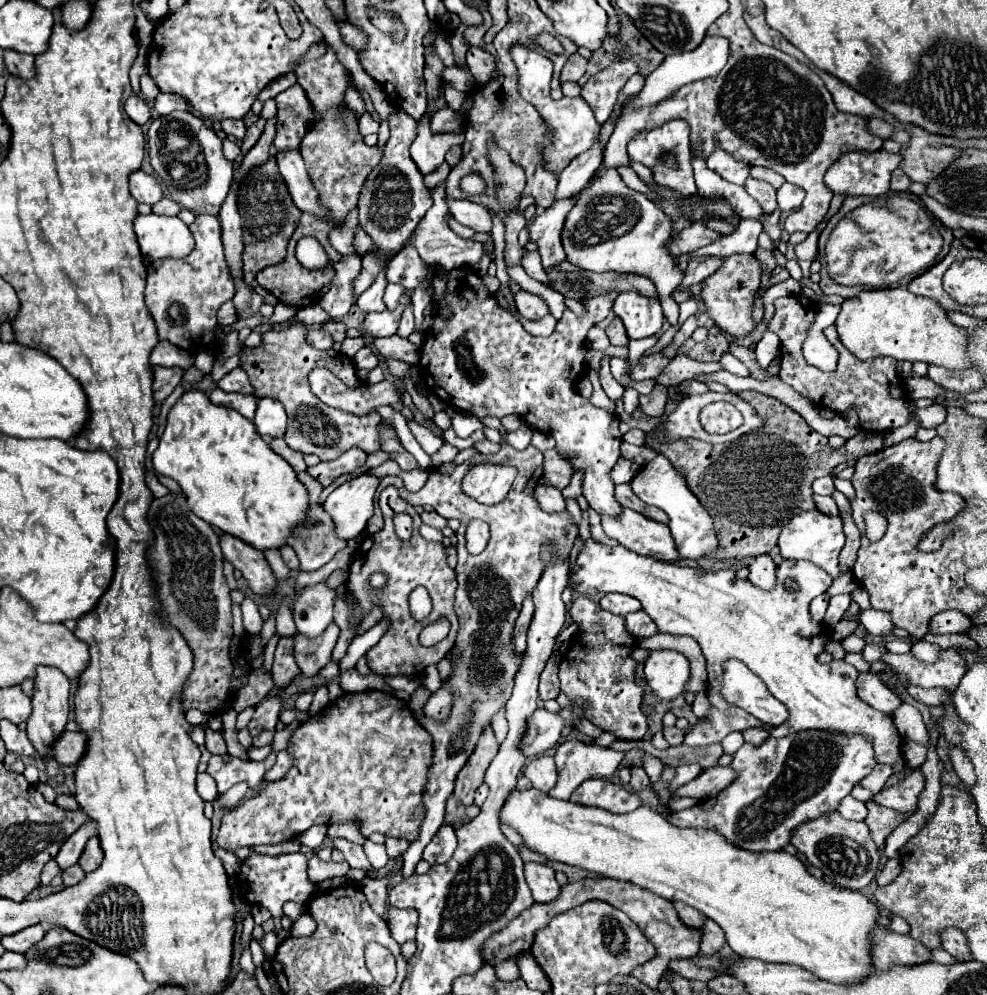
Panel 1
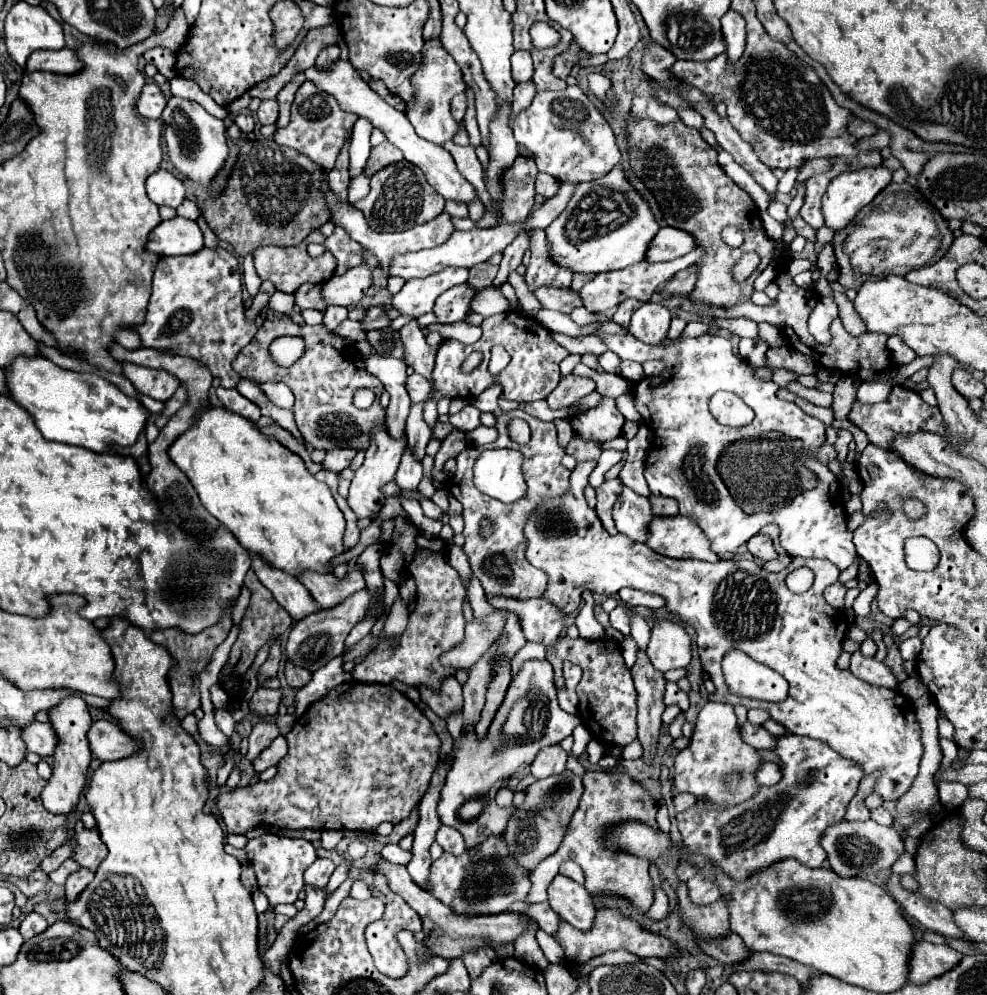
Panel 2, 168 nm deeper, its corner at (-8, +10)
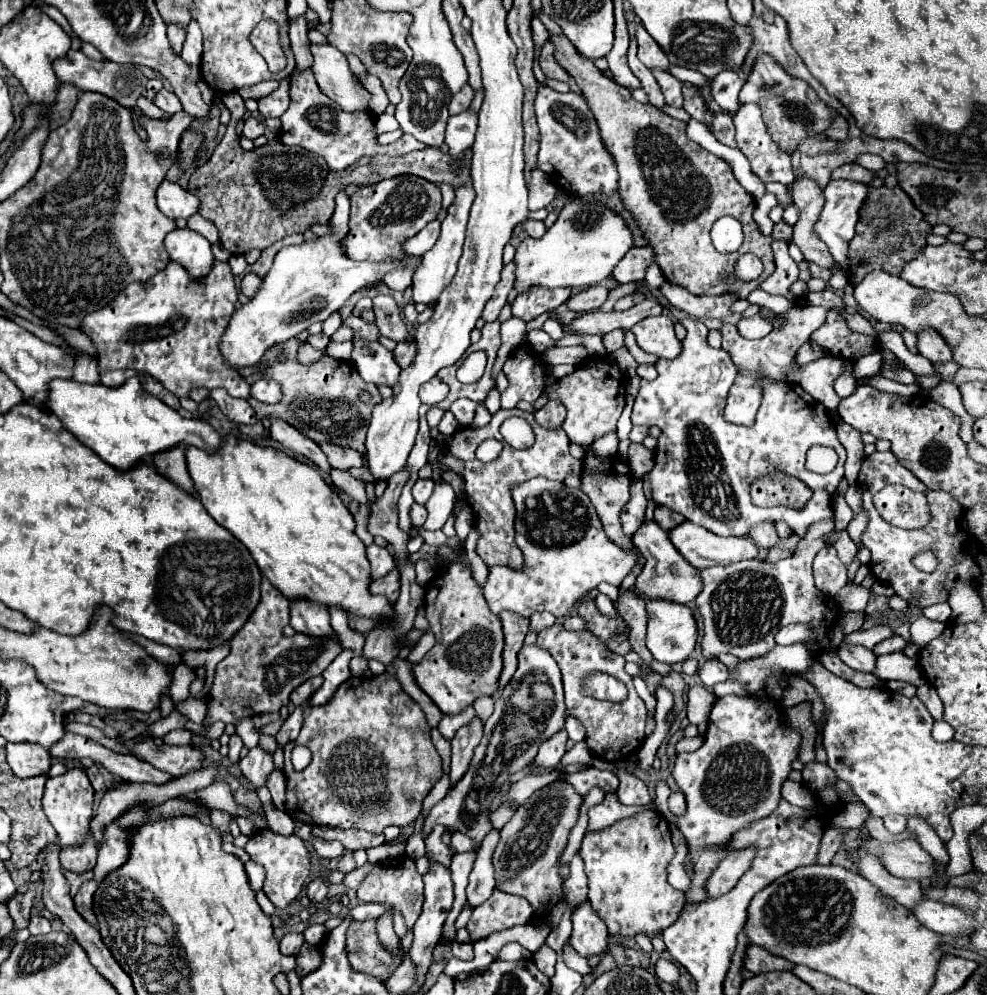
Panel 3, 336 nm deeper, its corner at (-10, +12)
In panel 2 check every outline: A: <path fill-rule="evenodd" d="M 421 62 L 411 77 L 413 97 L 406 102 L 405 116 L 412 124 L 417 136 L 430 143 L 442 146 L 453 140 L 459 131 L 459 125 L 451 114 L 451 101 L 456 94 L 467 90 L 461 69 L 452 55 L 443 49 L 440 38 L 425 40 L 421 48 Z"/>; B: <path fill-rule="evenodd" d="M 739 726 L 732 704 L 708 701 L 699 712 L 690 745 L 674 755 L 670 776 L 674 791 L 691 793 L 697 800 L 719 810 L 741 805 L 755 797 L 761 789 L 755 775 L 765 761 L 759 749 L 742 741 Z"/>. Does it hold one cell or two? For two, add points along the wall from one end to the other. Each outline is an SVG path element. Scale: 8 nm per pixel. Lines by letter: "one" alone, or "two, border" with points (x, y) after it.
A: one
B: one

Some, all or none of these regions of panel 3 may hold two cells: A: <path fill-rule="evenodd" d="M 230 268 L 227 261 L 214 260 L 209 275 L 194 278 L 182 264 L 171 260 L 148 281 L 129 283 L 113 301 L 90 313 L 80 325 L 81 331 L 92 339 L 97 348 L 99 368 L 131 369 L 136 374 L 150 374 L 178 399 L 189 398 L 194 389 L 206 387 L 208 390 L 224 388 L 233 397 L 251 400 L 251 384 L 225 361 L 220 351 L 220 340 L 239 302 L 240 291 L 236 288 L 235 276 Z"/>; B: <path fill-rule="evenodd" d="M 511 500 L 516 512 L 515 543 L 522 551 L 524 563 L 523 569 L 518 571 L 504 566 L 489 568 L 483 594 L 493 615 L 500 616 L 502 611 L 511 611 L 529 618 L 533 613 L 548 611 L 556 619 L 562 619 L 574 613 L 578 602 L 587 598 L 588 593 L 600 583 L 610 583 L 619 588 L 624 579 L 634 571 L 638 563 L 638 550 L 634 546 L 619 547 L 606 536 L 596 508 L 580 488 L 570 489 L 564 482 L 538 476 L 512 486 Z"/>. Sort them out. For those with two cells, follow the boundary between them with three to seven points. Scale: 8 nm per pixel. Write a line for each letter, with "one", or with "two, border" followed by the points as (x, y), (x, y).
A: one
B: one

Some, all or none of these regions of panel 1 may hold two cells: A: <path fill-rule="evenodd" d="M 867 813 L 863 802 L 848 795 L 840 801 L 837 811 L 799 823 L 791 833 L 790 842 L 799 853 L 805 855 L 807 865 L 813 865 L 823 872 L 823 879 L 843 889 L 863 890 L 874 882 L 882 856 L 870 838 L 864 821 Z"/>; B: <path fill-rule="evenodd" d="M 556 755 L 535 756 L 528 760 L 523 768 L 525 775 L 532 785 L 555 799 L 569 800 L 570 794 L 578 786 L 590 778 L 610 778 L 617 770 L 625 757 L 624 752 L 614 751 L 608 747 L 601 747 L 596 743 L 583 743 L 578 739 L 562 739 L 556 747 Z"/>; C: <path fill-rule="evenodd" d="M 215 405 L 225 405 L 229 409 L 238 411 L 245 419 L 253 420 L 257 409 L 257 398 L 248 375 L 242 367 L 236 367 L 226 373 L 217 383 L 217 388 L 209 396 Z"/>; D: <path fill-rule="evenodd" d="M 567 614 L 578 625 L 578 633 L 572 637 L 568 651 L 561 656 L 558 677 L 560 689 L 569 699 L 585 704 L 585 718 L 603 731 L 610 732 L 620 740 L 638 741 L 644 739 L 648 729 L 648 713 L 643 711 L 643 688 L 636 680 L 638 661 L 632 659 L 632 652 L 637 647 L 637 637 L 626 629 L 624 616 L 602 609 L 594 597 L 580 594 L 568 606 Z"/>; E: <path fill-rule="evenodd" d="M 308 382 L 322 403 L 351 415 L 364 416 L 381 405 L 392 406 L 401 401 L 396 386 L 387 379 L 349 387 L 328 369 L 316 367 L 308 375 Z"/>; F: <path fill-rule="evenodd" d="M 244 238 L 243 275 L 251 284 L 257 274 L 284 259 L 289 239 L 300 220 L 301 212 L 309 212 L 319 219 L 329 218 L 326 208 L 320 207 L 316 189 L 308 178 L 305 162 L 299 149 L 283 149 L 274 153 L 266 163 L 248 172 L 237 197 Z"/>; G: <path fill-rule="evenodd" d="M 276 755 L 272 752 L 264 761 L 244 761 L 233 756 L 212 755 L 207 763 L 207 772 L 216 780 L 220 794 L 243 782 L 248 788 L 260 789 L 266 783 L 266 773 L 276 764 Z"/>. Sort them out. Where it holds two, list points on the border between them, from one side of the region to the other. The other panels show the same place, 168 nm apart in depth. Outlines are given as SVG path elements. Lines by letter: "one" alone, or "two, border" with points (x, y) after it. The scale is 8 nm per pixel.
A: two, border (836, 812), (839, 812), (845, 818), (863, 820)
B: two, border (554, 757), (556, 782), (546, 793)
C: two, border (217, 388), (236, 391), (254, 394)
D: one
E: one
F: two, border (276, 163), (276, 169), (291, 201), (301, 211)
G: one

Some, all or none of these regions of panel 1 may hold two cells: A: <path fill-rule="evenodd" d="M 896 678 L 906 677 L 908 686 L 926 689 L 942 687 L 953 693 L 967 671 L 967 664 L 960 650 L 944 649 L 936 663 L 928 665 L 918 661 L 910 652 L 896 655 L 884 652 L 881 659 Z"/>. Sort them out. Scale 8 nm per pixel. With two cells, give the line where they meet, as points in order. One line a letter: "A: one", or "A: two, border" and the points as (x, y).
A: one

